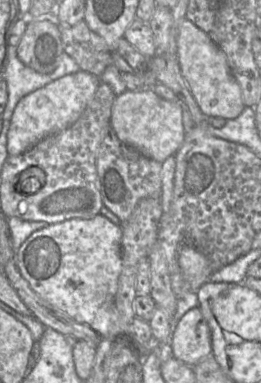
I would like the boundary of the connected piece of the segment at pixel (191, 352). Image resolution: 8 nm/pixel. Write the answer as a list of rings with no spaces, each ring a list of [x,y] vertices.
[[[199,307],[188,310],[174,325],[170,337],[170,355],[194,366],[212,354],[211,332]]]

